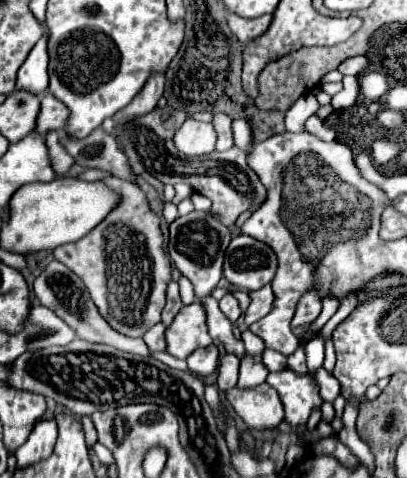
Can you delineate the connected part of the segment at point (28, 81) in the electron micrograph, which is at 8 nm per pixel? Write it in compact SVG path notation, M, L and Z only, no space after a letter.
M44 34L36 46L30 50L28 58L24 60L24 66L18 70L16 88L32 90L34 94L46 94L48 90L48 54L46 54L46 38Z

